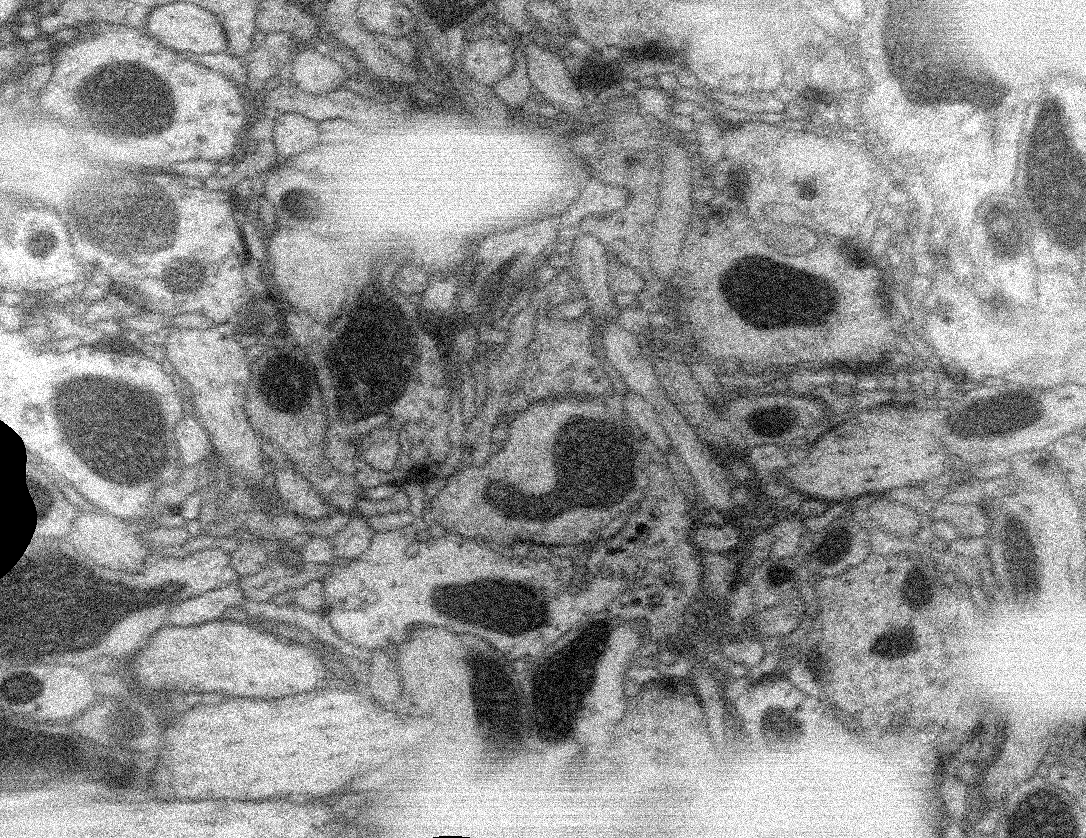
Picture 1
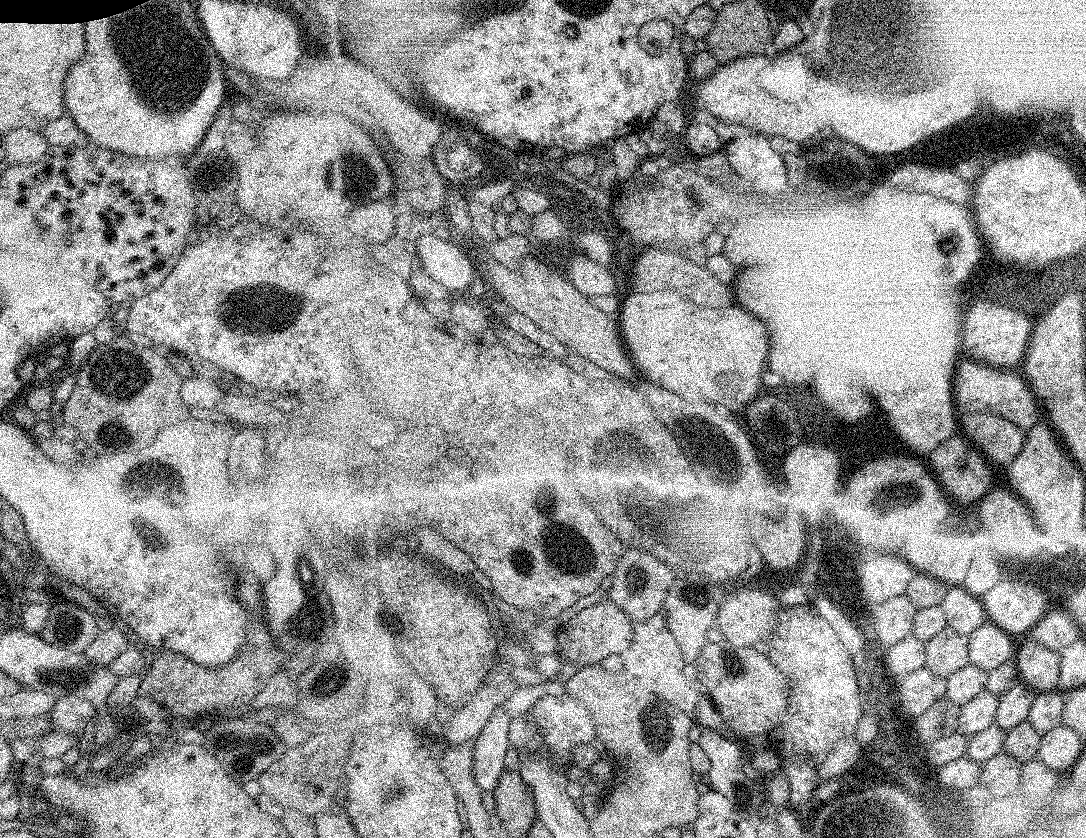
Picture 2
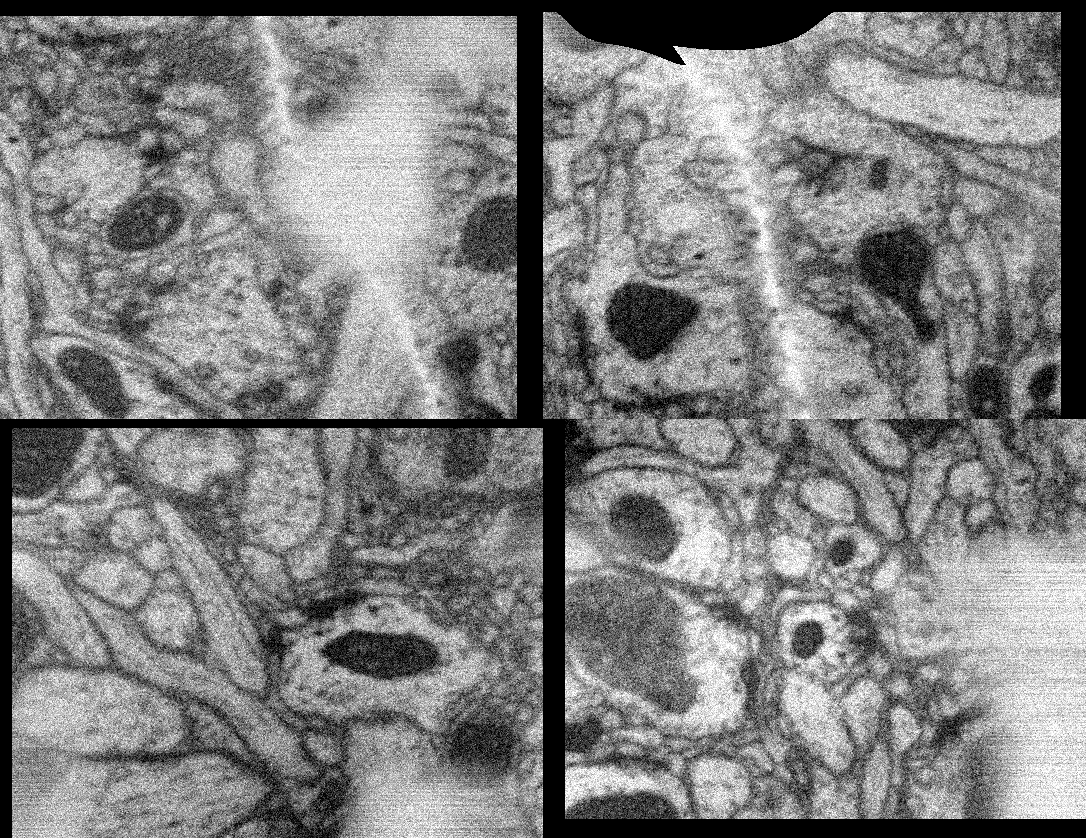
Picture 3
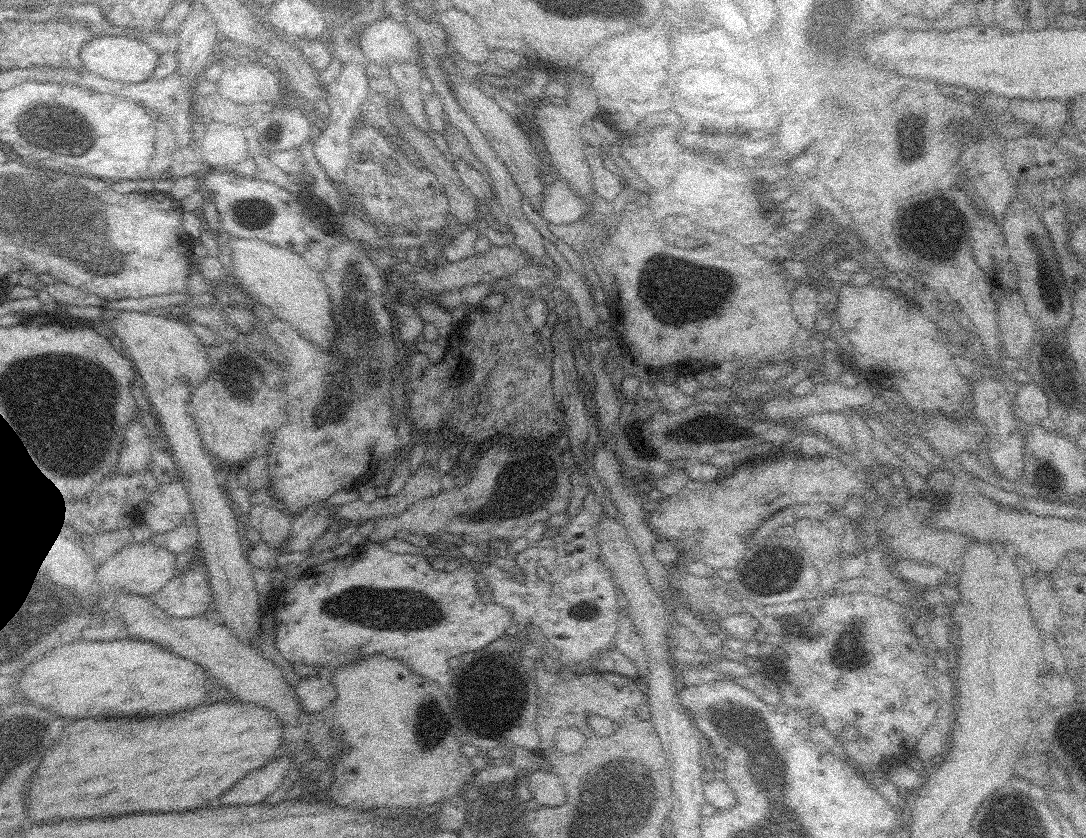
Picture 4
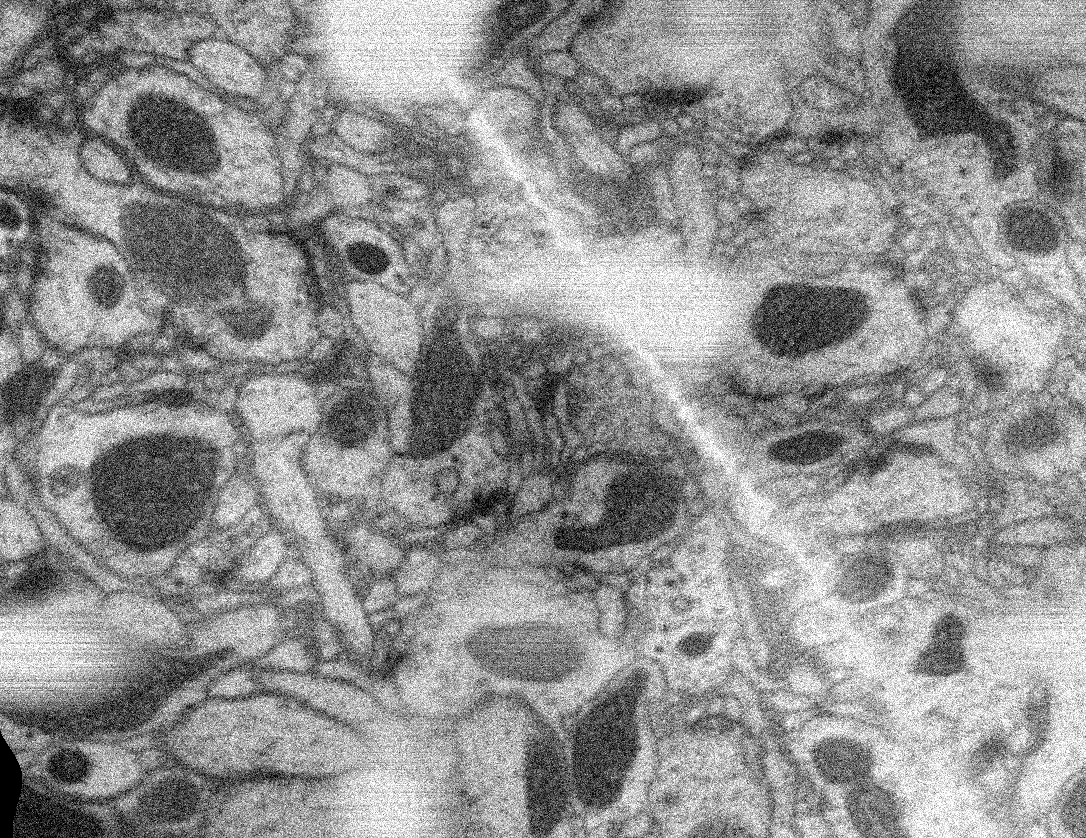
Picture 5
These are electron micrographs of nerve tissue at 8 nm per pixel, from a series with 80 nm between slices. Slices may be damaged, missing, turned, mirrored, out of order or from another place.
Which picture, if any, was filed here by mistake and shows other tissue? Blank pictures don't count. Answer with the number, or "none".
2

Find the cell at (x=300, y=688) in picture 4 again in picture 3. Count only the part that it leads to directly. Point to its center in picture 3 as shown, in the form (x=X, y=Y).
(x=325, y=749)

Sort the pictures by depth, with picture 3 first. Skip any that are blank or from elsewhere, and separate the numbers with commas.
3, 4, 5, 1

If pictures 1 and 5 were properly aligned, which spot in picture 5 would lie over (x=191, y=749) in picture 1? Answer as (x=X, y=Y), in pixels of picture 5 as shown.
(x=247, y=826)

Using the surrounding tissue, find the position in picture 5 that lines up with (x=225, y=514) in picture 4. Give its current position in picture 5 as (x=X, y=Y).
(x=334, y=554)

